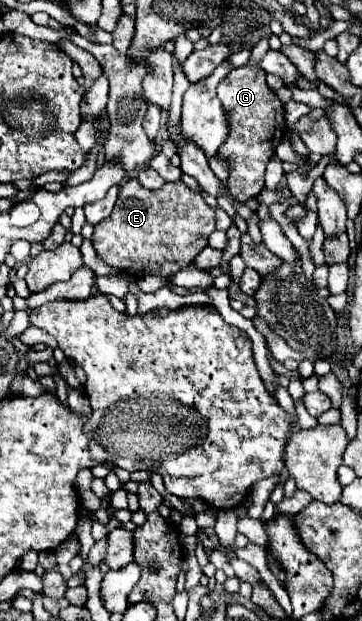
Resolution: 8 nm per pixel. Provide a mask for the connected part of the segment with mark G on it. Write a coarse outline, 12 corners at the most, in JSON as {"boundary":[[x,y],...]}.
{"boundary":[[259,66],[217,90],[231,118],[219,148],[245,202],[285,136],[285,110]]}

